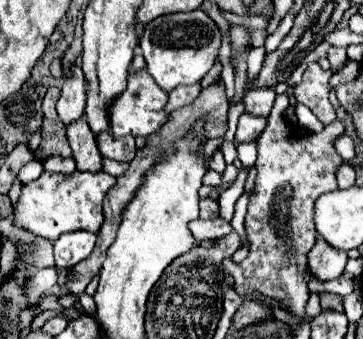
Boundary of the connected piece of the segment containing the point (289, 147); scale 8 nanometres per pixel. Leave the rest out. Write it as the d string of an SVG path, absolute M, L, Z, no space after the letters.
M287 94L275 98L267 126L257 142L257 178L253 190L249 192L245 216L249 254L241 264L225 260L223 268L233 276L233 288L237 294L249 296L257 290L269 298L281 300L289 312L305 316L305 306L309 300L307 282L311 278L307 268L307 252L315 244L313 202L321 194L337 190L335 170L343 160L335 152L333 142L343 134L345 124L335 120L333 124L327 124L323 132L313 134L285 118L285 110L281 108L287 106Z

